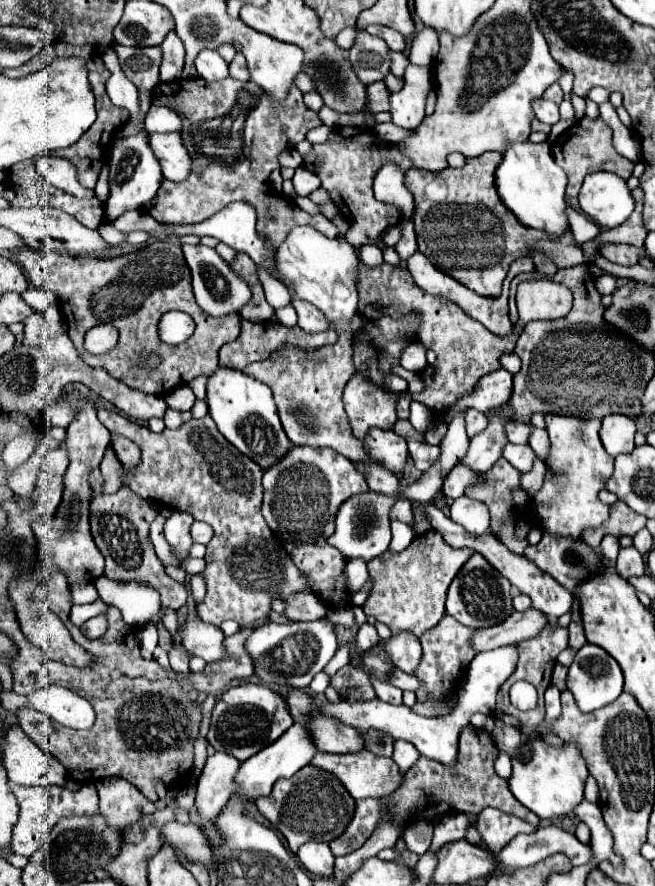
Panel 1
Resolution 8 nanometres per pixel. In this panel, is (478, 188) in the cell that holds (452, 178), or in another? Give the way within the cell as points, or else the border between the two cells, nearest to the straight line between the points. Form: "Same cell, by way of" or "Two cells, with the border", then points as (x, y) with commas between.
Same cell, by way of (465, 184)

